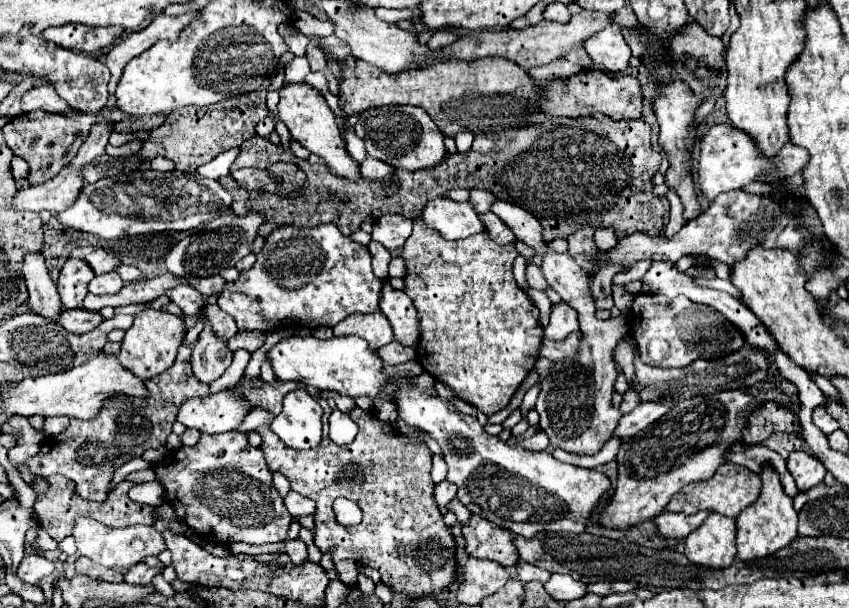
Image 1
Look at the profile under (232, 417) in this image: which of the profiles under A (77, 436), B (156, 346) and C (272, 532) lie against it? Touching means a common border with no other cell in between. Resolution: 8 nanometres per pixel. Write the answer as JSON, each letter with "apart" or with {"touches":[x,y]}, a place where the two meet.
{"A":{"touches":[188,400]},"B":"apart","C":{"touches":[218,433]}}

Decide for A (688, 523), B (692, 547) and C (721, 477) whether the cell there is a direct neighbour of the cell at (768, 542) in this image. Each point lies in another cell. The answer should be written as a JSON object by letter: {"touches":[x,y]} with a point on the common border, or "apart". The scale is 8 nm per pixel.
{"A":"apart","B":{"touches":[735,538]},"C":{"touches":[755,499]}}

